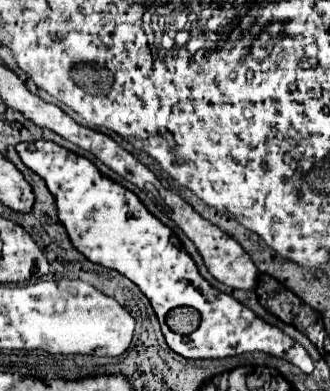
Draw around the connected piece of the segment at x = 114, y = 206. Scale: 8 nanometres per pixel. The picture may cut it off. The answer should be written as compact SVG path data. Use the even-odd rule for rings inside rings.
M52 141L18 143L16 151L26 167L38 173L56 197L58 217L68 231L72 245L90 261L110 267L130 281L150 299L162 325L168 347L186 359L218 359L246 351L262 351L282 357L304 373L314 369L308 351L286 333L238 303L234 297L214 289L196 269L178 237L158 221L142 201L116 181L104 177L96 165ZM172 305L190 305L200 311L200 327L190 335L176 335L166 327L166 313Z

